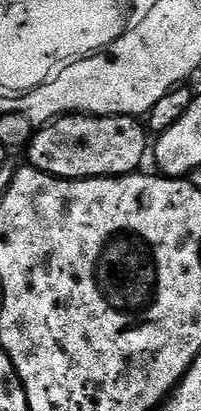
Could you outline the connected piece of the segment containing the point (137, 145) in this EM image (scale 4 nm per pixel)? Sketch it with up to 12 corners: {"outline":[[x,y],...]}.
{"outline":[[60,116],[29,167],[61,180],[128,176],[148,156],[132,116]]}

